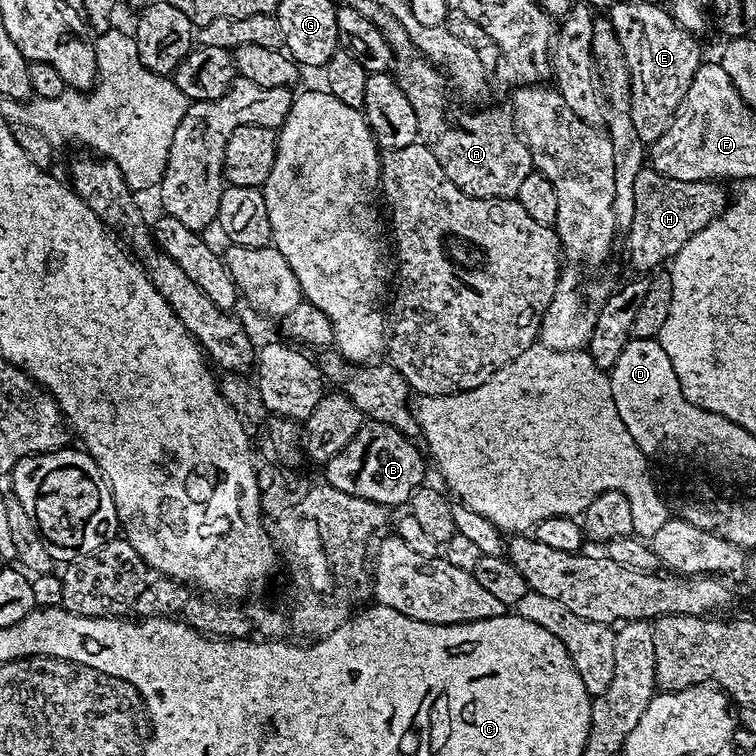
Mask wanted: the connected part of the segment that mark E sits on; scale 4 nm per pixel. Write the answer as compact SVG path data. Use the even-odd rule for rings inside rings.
M616 4L610 8L612 27L617 33L632 32L632 40L640 47L640 57L634 60L634 79L632 81L632 117L634 130L638 130L641 145L651 146L655 140L662 138L670 130L672 121L681 111L688 96L696 71L700 69L700 44L695 35L676 20L667 7L659 8L656 4Z

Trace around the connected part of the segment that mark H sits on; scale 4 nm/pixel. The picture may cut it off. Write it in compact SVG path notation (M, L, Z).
M650 166L641 167L638 178L634 178L634 218L626 229L628 256L640 271L637 273L648 274L667 265L698 230L722 215L730 203L722 185L715 180L679 180Z

